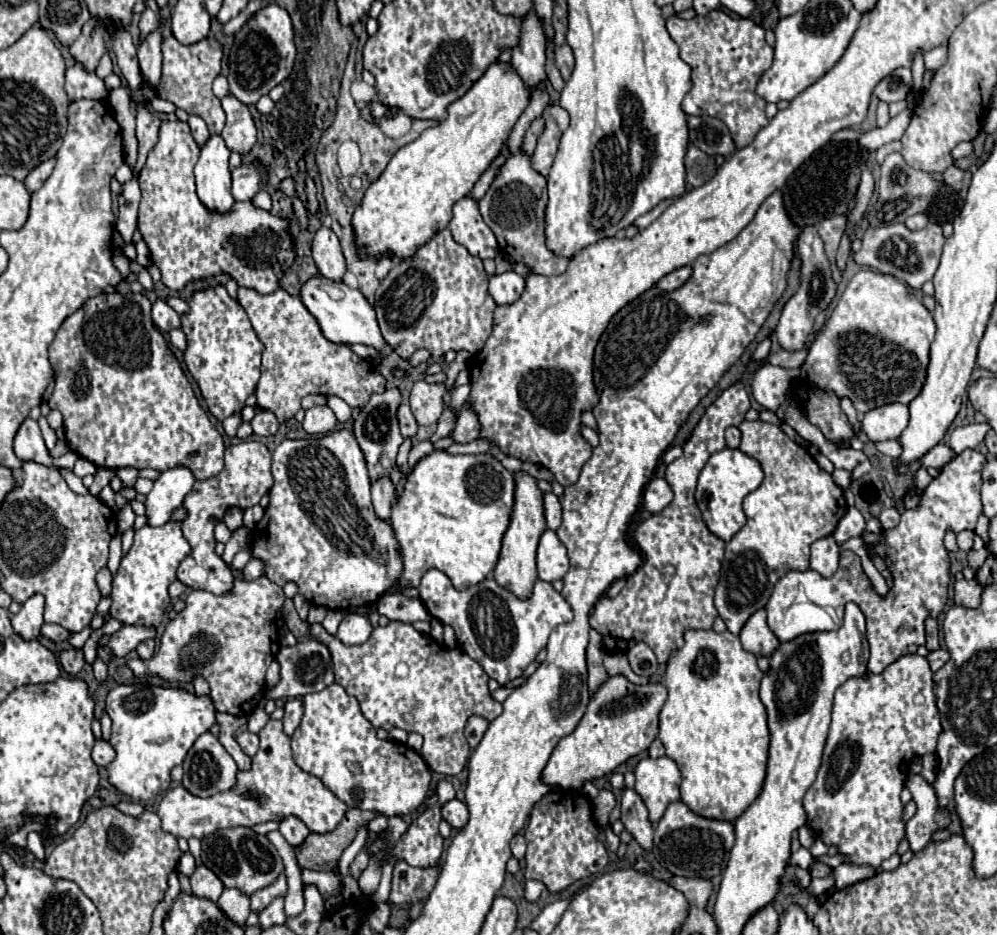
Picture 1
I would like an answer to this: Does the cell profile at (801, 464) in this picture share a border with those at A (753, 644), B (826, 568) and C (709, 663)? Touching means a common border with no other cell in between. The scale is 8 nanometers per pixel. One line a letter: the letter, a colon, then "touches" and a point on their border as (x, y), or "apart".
A: touches (748, 619)
B: touches (810, 547)
C: touches (732, 633)

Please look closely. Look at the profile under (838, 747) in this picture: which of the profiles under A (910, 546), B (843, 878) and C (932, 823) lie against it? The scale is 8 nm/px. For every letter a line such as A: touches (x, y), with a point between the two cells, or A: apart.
A: touches (892, 662)
B: touches (860, 865)
C: touches (905, 829)

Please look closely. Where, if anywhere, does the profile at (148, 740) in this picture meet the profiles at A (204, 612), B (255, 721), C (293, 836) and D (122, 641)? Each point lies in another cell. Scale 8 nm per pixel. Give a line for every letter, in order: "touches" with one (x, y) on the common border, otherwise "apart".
A: touches (212, 702)
B: apart
C: apart
D: apart

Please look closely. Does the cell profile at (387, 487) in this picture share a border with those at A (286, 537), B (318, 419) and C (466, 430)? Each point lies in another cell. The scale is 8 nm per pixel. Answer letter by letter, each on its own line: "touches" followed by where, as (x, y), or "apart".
A: touches (372, 506)
B: apart
C: apart

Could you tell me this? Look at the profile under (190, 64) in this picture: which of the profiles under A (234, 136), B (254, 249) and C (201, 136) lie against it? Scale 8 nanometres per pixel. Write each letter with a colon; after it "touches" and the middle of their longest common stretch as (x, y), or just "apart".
A: touches (224, 114)
B: touches (183, 110)
C: touches (204, 122)

